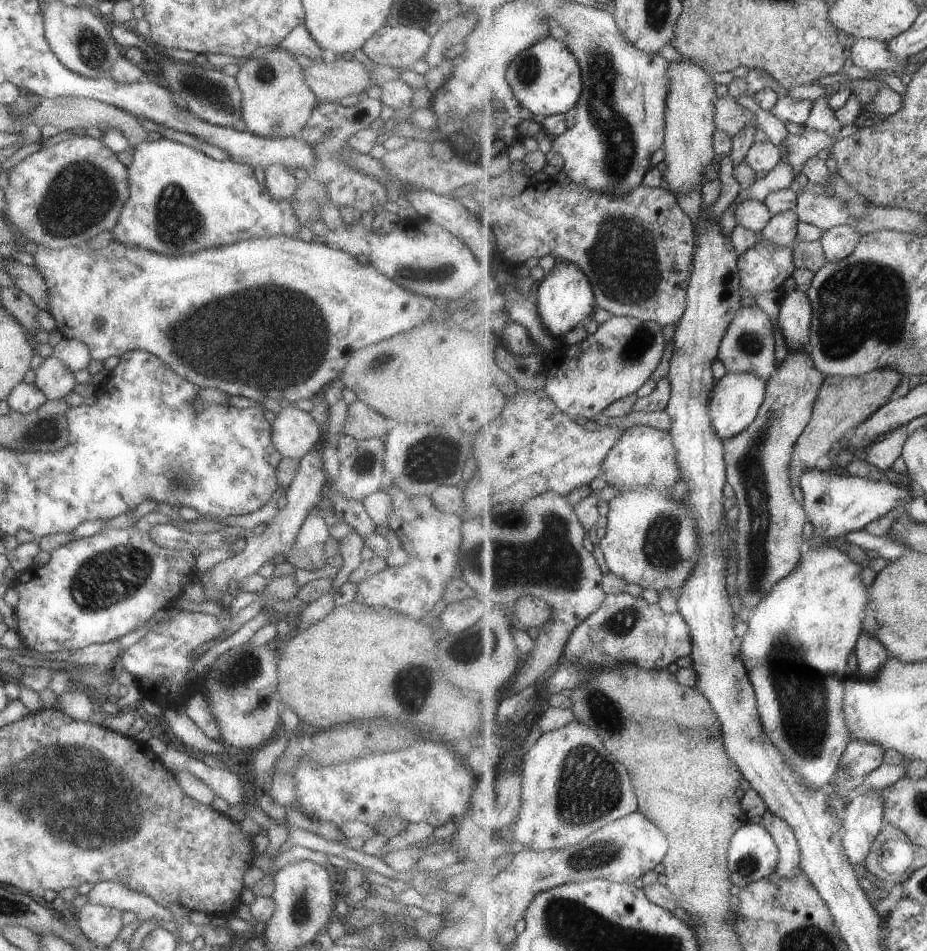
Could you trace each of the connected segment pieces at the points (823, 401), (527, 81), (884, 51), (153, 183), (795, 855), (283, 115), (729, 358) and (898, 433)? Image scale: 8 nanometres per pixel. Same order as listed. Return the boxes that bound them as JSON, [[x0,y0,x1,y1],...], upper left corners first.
[[791,368,904,484],[507,35,583,120],[850,39,903,72],[111,138,301,256],[761,810,803,879],[234,46,318,139],[718,306,777,380],[864,425,907,470]]

